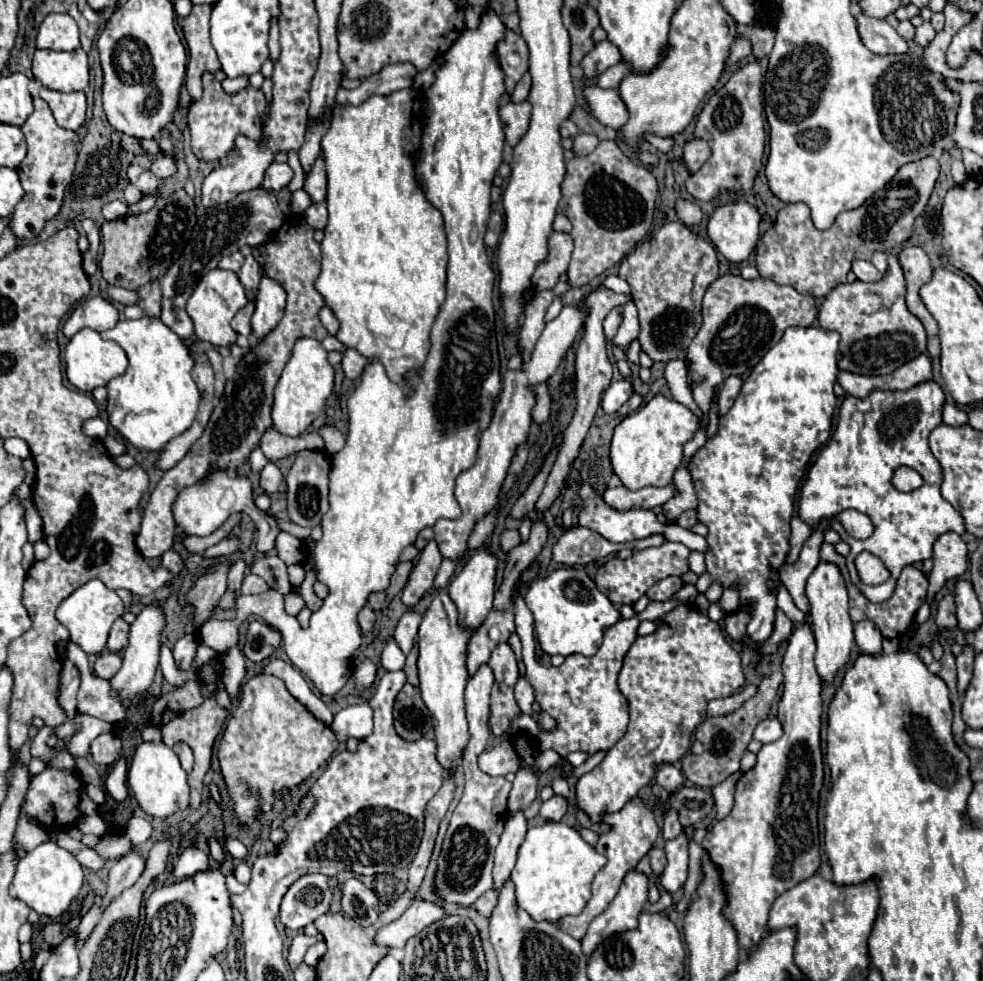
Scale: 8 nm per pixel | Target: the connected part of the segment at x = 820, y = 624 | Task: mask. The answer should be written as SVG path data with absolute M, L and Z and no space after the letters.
M821 561L813 573L807 579L807 599L809 599L809 615L811 625L817 641L817 653L815 653L815 665L823 681L833 681L839 667L843 667L849 661L849 653L853 647L853 623L849 617L849 605L847 605L847 589L843 575L835 563Z

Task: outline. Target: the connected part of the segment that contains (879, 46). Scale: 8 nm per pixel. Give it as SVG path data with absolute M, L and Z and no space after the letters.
M863 13L857 17L857 27L859 27L859 35L861 35L863 45L871 53L875 53L875 55L909 53L905 39L901 39L897 35L897 31L885 19L875 19L875 17L869 17Z

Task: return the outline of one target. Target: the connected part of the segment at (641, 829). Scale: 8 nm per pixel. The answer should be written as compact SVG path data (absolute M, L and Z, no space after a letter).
M633 799L629 801L621 811L613 813L613 815L603 815L603 821L607 821L611 825L611 831L609 833L603 833L599 835L599 843L597 843L597 851L601 855L607 857L607 865L595 875L593 879L593 895L589 899L589 903L585 905L583 913L581 915L575 915L575 917L561 917L559 925L565 933L577 937L579 941L585 937L587 929L589 929L589 923L601 913L607 909L607 905L613 901L613 897L617 895L625 875L629 871L633 871L637 867L637 863L647 855L647 851L653 847L655 839L657 839L657 833L659 833L659 827L655 823L655 815L653 811L641 801L641 799Z

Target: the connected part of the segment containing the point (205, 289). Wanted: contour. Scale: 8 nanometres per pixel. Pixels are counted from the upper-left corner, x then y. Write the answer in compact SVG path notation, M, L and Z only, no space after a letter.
M213 269L209 271L199 285L195 287L193 295L187 301L187 313L195 323L195 335L199 341L209 341L215 347L221 345L233 345L237 333L231 329L229 321L233 319L233 315L245 307L247 295L245 295L245 287L241 285L239 277L233 271L225 271L225 269Z

